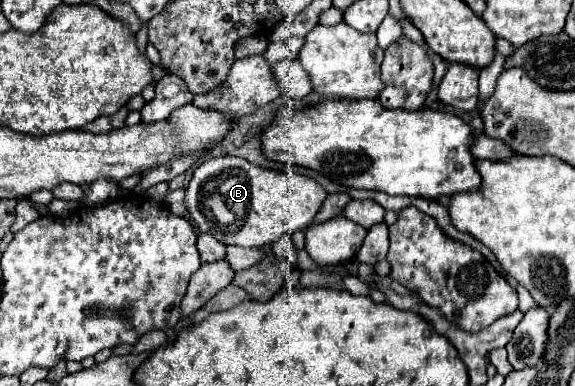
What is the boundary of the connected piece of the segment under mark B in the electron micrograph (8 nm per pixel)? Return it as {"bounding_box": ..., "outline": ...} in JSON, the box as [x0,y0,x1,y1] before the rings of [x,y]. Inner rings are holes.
{"bounding_box":[186,156,328,248],"outline":[[[222,156],[222,158],[206,160],[196,168],[186,188],[186,208],[190,220],[194,222],[194,226],[198,226],[198,232],[212,234],[222,244],[252,248],[252,246],[272,244],[284,234],[306,230],[314,220],[316,212],[320,210],[326,196],[328,196],[326,190],[316,180],[296,173],[293,167],[289,168],[289,172],[274,172],[274,170],[264,170],[260,166],[254,166],[244,158]]]}

